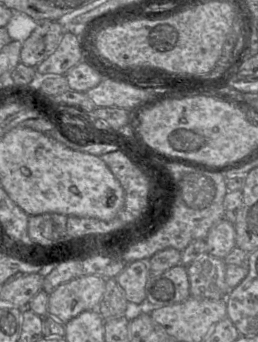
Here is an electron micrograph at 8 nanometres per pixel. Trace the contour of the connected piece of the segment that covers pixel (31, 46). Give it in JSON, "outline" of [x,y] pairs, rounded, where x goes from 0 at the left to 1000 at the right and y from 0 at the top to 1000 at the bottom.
{"outline":[[[143,61],[147,73],[120,102],[85,126],[78,181],[93,190],[140,196],[174,170],[198,161],[229,132],[252,94],[248,73],[225,61]]]}

